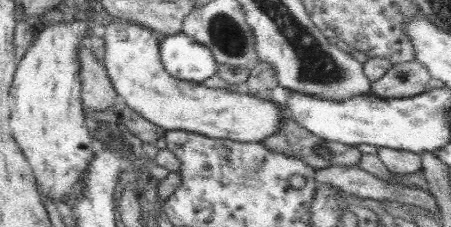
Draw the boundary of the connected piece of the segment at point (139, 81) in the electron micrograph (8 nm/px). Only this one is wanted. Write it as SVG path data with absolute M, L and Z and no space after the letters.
M114 20L106 26L103 39L105 40L105 61L103 64L117 94L132 110L166 131L184 130L207 138L262 143L264 139L274 135L278 131L279 123L283 122L279 104L272 99L264 100L250 93L227 91L226 88L209 88L200 83L174 78L168 74L159 53L159 36L148 27L130 21Z

